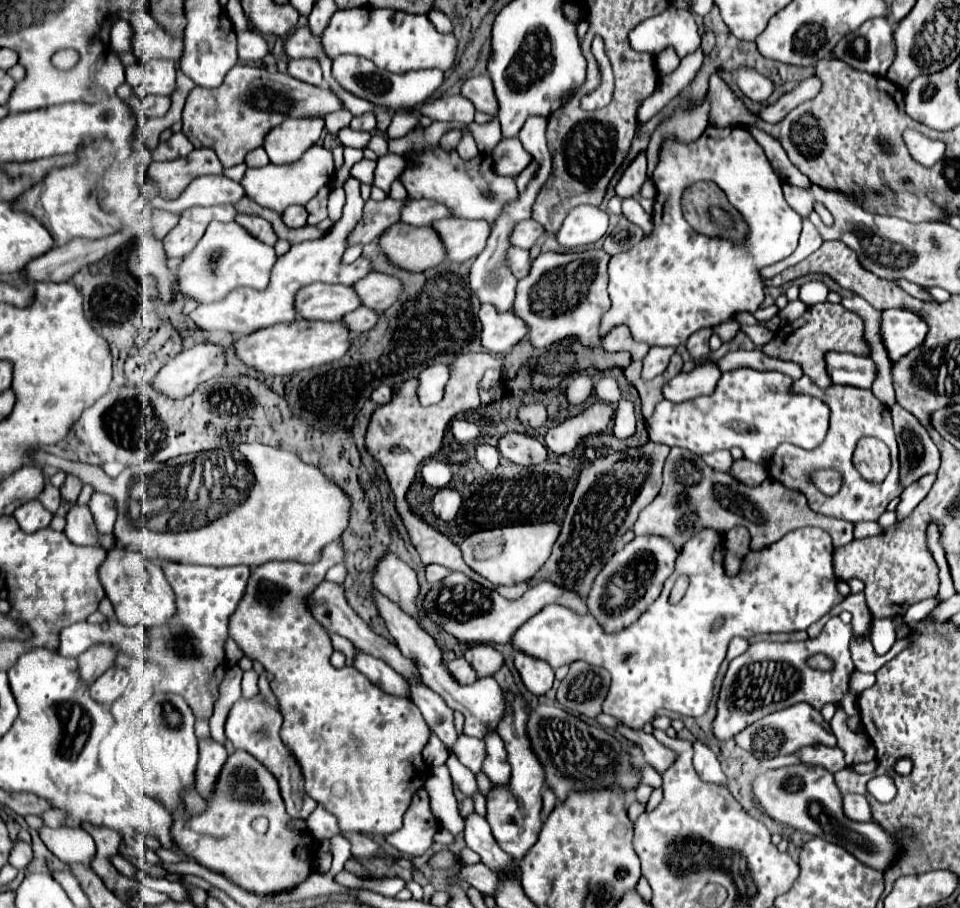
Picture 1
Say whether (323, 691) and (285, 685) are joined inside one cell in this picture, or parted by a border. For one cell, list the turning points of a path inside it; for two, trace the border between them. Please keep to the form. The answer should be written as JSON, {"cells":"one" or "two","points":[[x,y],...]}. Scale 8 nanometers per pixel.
{"cells":"one","points":[[303,695]]}

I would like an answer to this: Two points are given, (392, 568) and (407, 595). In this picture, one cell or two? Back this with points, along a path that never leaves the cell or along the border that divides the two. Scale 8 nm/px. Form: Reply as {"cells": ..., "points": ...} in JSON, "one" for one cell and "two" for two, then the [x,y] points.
{"cells":"one","points":[[401,578]]}

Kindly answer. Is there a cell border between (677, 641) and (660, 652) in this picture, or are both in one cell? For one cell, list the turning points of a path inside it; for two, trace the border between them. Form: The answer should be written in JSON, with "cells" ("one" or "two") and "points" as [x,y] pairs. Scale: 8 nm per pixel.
{"cells":"one","points":[[671,649]]}

